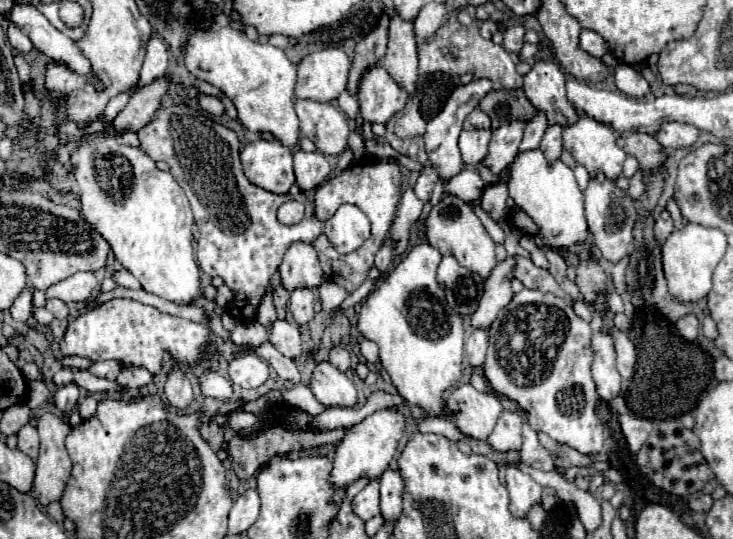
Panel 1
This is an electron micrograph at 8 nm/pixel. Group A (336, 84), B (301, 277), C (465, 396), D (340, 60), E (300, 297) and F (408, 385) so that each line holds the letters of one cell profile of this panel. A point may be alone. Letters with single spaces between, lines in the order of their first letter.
A D
B
C
E
F

